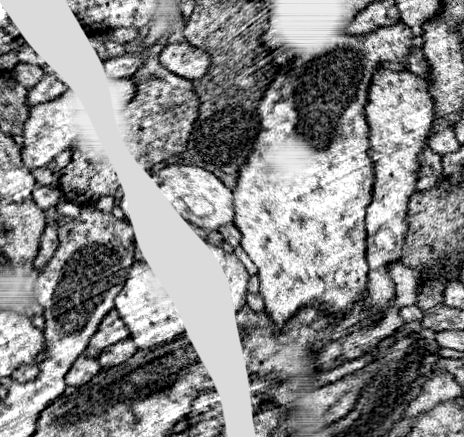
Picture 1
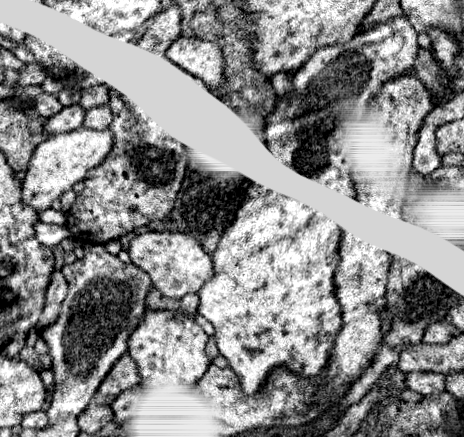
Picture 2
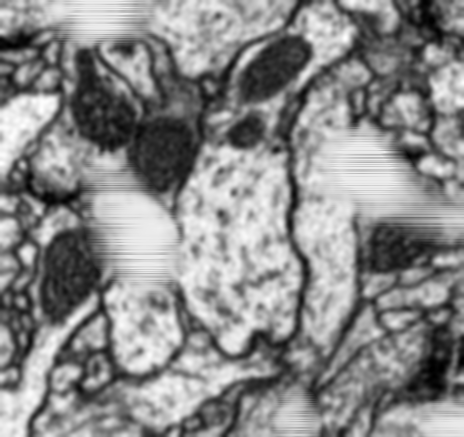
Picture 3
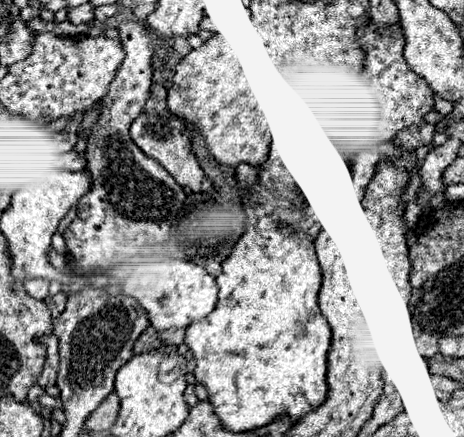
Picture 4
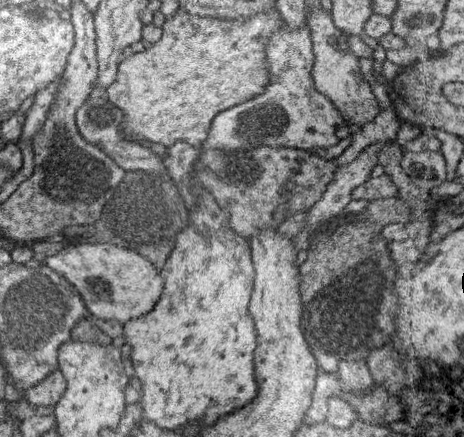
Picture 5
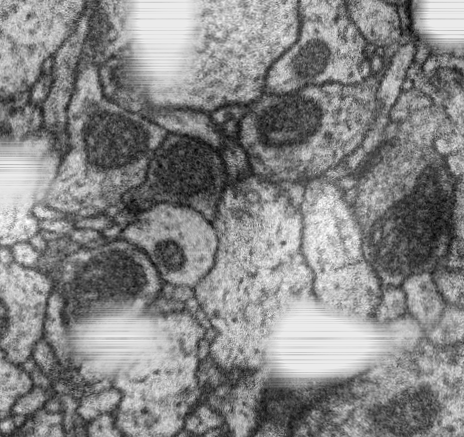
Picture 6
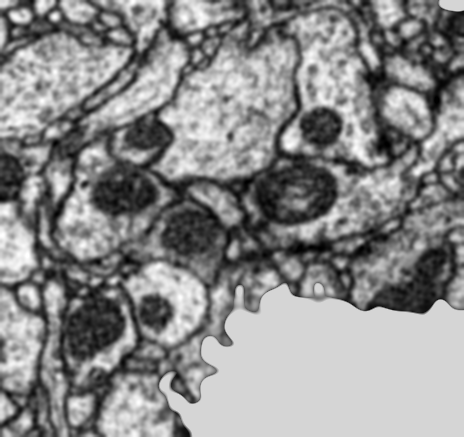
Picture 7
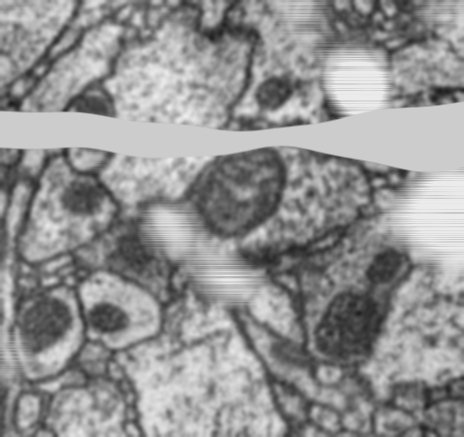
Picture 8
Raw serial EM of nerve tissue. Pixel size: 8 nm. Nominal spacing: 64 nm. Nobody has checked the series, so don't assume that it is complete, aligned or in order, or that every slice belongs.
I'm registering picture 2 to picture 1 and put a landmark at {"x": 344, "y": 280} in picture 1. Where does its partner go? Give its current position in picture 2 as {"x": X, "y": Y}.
{"x": 314, "y": 328}

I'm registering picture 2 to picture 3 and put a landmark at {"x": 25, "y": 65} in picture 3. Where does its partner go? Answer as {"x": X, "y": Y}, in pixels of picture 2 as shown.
{"x": 72, "y": 106}

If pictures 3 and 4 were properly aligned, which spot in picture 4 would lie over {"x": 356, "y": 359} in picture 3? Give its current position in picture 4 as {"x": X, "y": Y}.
{"x": 380, "y": 436}

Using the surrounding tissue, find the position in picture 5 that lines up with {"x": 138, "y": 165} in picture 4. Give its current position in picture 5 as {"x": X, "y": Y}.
{"x": 80, "y": 148}

